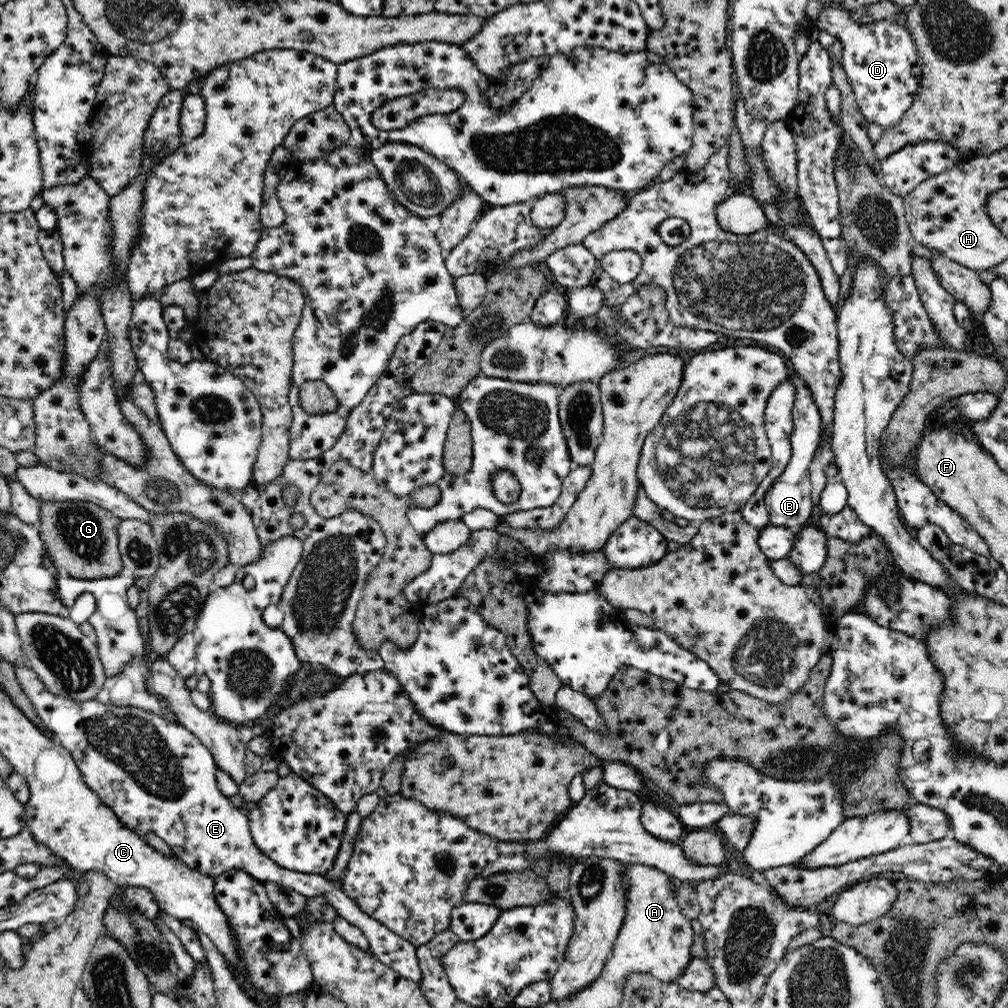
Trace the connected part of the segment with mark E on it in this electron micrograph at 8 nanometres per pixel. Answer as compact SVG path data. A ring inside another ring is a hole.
M23 661L16 662L13 666L16 679L25 696L28 696L36 708L38 718L51 730L52 738L72 753L87 785L99 795L108 808L112 809L124 826L134 830L136 835L142 838L145 838L148 832L160 836L172 847L177 858L214 879L226 870L234 868L244 870L262 882L267 880L307 897L324 896L327 902L337 909L340 917L364 932L370 943L371 953L377 956L380 962L395 970L400 976L419 984L422 971L417 957L417 946L366 914L340 887L325 876L288 870L260 852L251 836L246 809L234 807L229 797L220 793L216 785L216 770L219 769L216 761L210 750L194 733L180 723L166 721L160 715L135 707L104 704L95 699L86 702L66 700L46 691L46 686L29 664L26 665Z

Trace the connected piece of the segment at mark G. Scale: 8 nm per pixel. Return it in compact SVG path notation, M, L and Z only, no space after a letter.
M58 500L41 503L38 527L47 553L63 574L79 580L93 580L121 575L123 560L116 531L120 522L114 513L92 502Z

